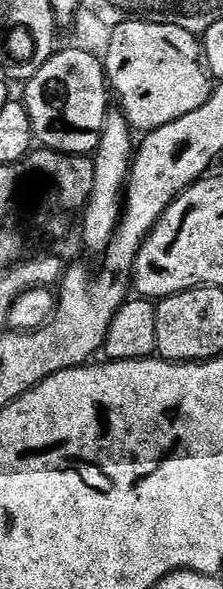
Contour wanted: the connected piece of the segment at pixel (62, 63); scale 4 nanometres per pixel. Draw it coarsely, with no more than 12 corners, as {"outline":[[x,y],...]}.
{"outline":[[59,49],[25,86],[37,145],[93,155],[103,59]]}

